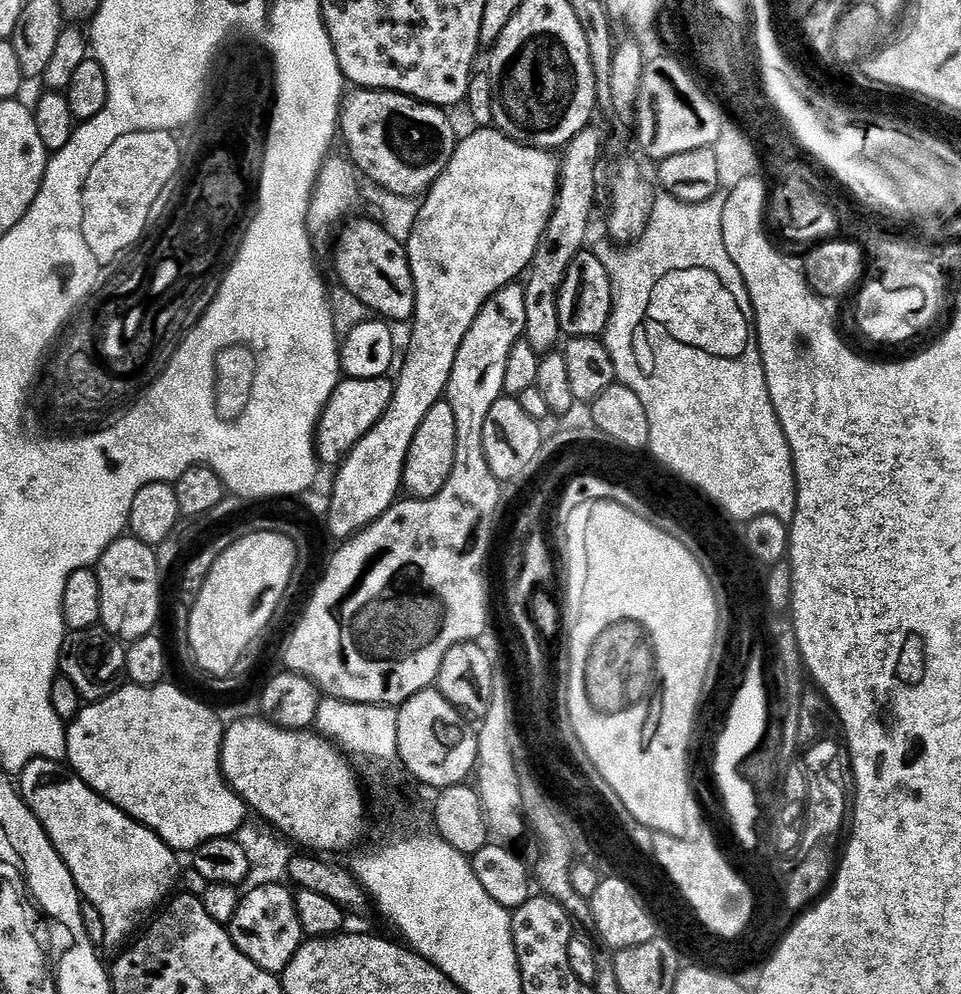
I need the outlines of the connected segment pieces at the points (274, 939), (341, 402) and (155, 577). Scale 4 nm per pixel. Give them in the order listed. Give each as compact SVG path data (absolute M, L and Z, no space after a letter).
M283 883L260 886L250 892L246 892L240 900L238 910L228 925L232 941L255 965L266 970L272 975L281 975L289 962L293 960L294 954L300 949L304 941L301 930L301 922L298 921L296 900L293 891L285 887Z
M387 375L376 378L341 379L332 392L320 423L316 429L316 451L321 465L339 465L352 451L352 447L376 425L378 418L386 414L390 398L396 389L395 383Z
M125 534L115 540L104 551L94 571L102 590L102 614L100 624L103 631L109 632L121 642L131 642L151 636L157 631L156 623L160 620L160 564L156 561L157 549L151 544L144 544L131 534Z

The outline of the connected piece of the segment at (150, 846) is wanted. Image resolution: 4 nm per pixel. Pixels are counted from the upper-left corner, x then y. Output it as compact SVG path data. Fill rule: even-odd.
M31 760L24 771L19 773L18 791L44 827L47 843L52 843L58 860L66 864L70 874L74 874L74 882L81 897L90 906L94 906L98 914L102 914L102 926L106 926L103 947L123 949L141 931L145 921L173 895L172 887L177 887L182 872L182 865L176 861L177 853L157 832L152 832L144 824L118 810L63 763L55 760Z

